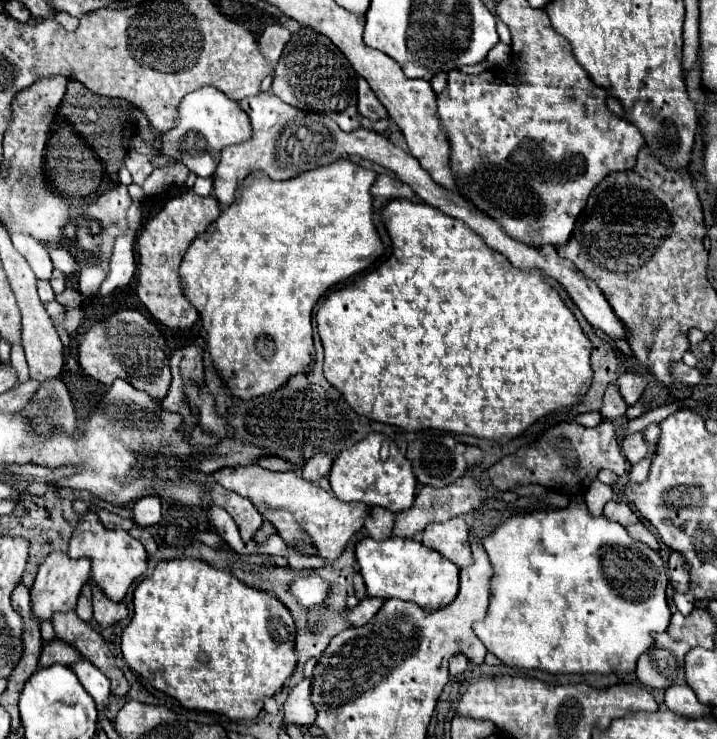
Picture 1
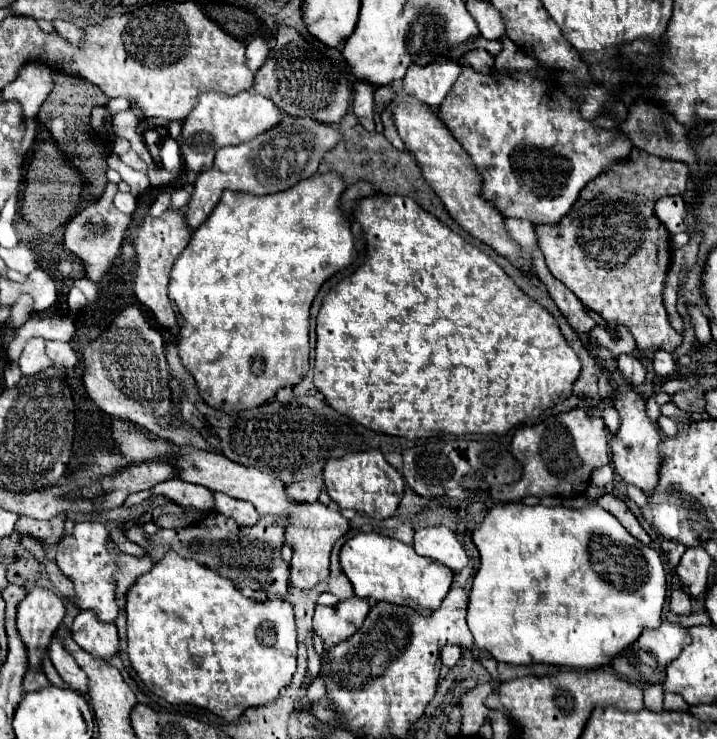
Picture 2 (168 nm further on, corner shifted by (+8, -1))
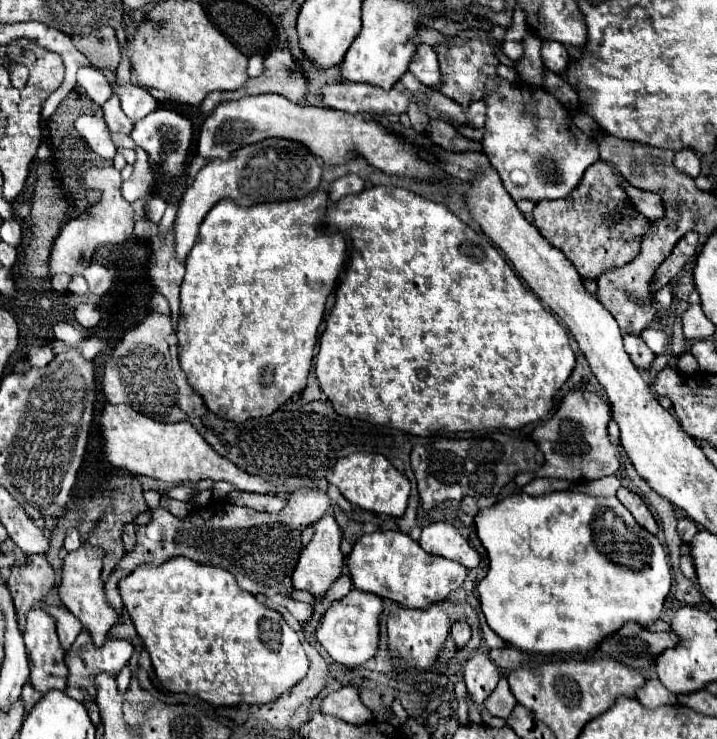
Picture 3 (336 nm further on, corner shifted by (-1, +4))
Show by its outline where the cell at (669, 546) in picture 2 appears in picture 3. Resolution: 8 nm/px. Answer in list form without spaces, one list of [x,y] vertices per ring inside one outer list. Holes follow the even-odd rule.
[[[681,517],[681,519],[679,519],[677,533],[681,535],[681,539],[683,539],[685,543],[689,543],[689,541],[695,537],[695,533],[697,533],[697,531],[699,531],[697,523],[693,523],[689,517]]]

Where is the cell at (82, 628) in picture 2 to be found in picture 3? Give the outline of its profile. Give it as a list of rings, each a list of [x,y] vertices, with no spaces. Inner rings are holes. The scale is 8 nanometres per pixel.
[[[83,631],[75,643],[71,645],[69,653],[65,655],[65,663],[69,667],[69,681],[67,681],[67,689],[65,693],[81,703],[85,703],[85,697],[89,695],[89,699],[95,701],[95,693],[97,693],[97,687],[95,687],[95,677],[97,673],[109,673],[109,675],[119,675],[119,671],[127,665],[127,661],[131,659],[133,655],[133,645],[127,643],[127,641],[121,641],[121,639],[107,639],[103,647],[95,647],[93,641],[91,641],[91,635],[87,631]]]

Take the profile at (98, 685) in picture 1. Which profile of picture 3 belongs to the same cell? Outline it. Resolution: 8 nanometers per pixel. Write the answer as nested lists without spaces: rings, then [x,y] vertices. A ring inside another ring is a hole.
[[[41,601],[41,607],[51,615],[55,617],[55,623],[57,623],[57,635],[59,635],[59,641],[61,641],[61,647],[65,651],[69,651],[71,643],[77,639],[77,633],[81,633],[81,621],[71,615],[65,607],[53,607],[53,605],[47,605],[45,601]]]

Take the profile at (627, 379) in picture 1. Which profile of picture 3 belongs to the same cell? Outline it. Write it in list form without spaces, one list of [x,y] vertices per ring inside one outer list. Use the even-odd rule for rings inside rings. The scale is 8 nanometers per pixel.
[[[629,333],[629,335],[623,335],[623,343],[625,343],[625,351],[629,353],[633,365],[635,365],[637,369],[641,369],[641,371],[649,369],[651,361],[655,359],[655,355],[653,355],[653,351],[643,343],[643,339],[641,339],[639,335],[631,335],[631,333]]]

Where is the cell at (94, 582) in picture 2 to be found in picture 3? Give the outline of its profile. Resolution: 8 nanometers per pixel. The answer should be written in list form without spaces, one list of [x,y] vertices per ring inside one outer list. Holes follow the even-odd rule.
[[[83,543],[77,551],[67,553],[63,561],[63,577],[59,585],[61,603],[77,619],[81,619],[83,629],[89,629],[89,635],[93,637],[93,641],[97,641],[97,645],[101,645],[101,641],[107,639],[109,629],[117,623],[117,611],[109,607],[109,603],[105,601],[103,583],[101,583],[101,567],[103,567],[103,549]]]

